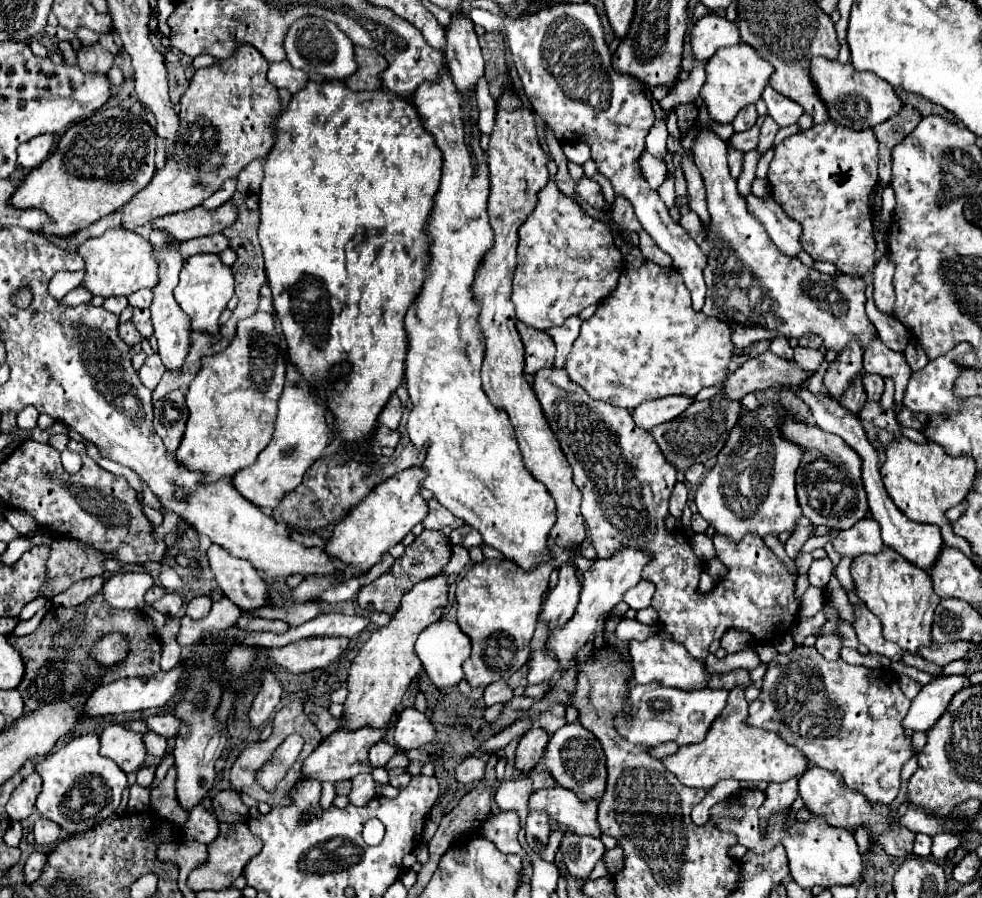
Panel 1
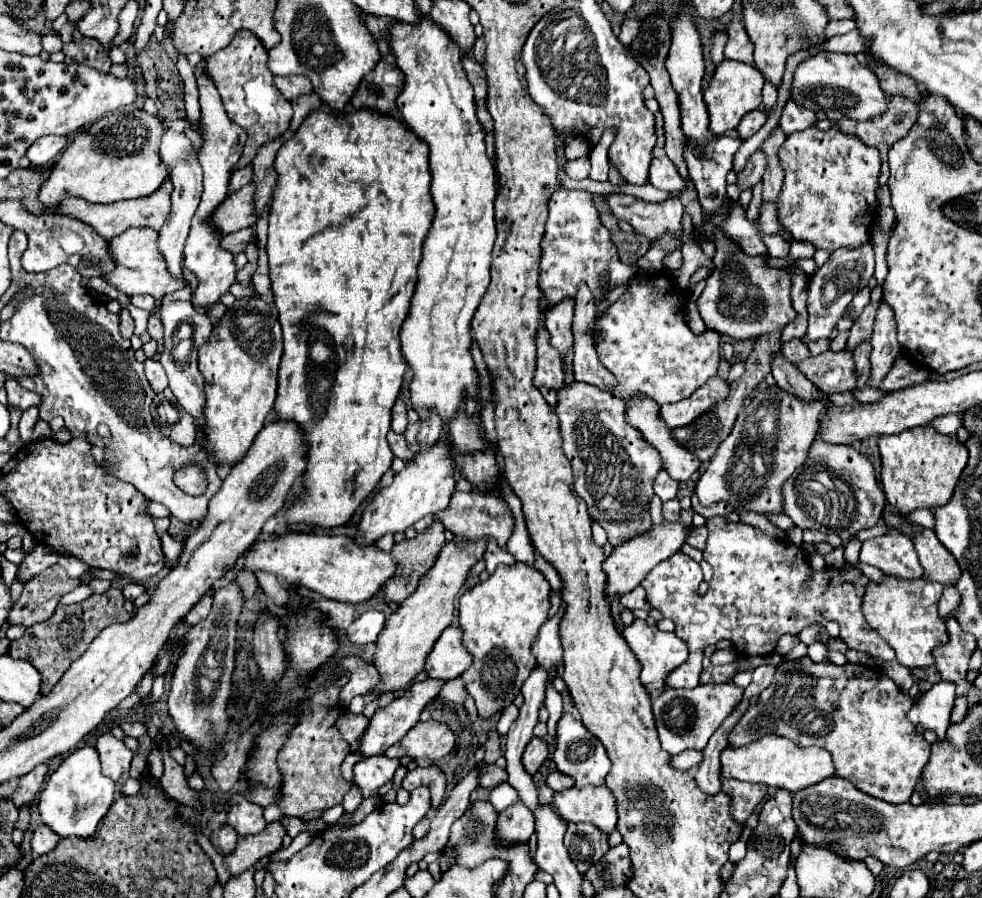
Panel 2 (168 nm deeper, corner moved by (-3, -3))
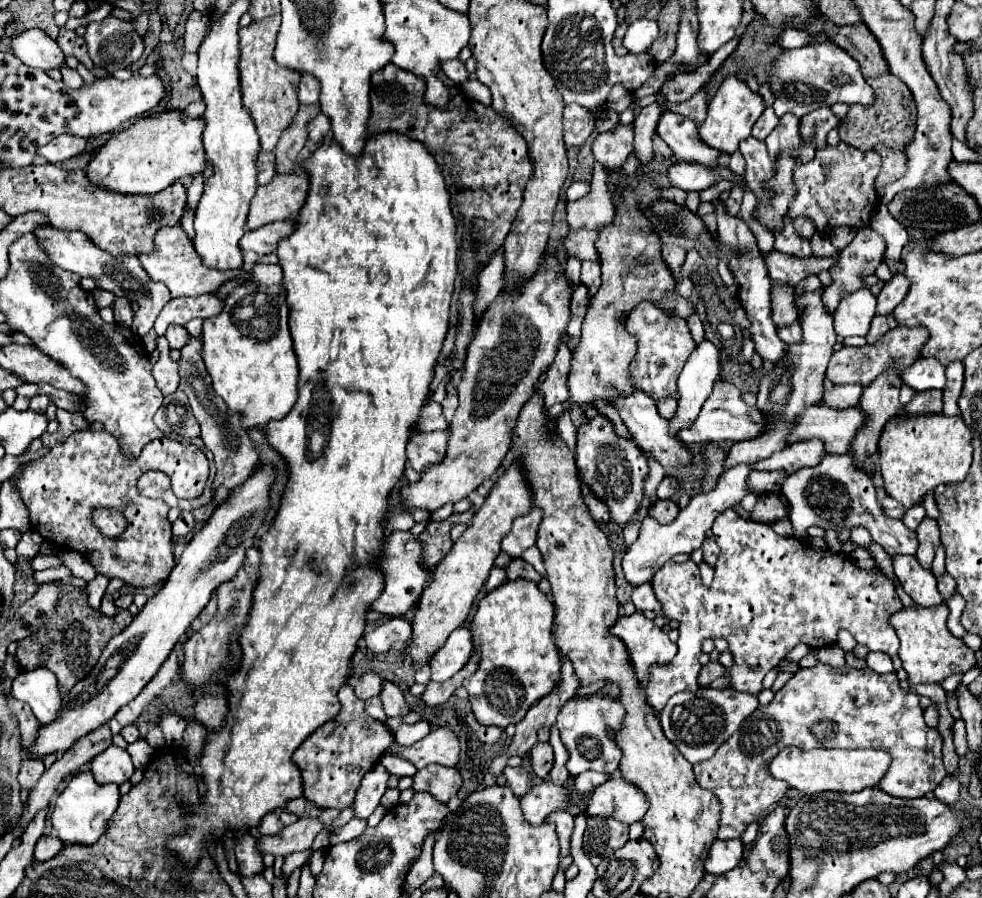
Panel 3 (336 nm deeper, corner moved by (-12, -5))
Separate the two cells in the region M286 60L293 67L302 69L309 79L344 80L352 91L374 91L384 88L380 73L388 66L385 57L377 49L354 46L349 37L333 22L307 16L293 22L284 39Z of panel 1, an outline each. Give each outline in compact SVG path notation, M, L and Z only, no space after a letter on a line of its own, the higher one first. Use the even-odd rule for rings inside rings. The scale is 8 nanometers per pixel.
M307 16L293 22L284 39L286 60L293 67L302 69L309 79L345 80L356 70L354 44L333 22Z
M354 46L354 61L356 70L345 78L345 85L352 91L374 91L384 88L380 73L388 66L385 57L377 49Z

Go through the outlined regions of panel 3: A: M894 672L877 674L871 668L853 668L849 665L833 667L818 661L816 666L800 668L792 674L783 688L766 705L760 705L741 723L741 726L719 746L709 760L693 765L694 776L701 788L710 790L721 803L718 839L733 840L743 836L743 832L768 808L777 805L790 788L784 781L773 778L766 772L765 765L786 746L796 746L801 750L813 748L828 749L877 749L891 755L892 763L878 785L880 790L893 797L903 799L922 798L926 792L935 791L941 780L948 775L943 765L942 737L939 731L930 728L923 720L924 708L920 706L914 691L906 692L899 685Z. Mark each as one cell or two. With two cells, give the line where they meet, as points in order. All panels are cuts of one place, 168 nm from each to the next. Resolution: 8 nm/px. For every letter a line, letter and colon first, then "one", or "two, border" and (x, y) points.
A: one

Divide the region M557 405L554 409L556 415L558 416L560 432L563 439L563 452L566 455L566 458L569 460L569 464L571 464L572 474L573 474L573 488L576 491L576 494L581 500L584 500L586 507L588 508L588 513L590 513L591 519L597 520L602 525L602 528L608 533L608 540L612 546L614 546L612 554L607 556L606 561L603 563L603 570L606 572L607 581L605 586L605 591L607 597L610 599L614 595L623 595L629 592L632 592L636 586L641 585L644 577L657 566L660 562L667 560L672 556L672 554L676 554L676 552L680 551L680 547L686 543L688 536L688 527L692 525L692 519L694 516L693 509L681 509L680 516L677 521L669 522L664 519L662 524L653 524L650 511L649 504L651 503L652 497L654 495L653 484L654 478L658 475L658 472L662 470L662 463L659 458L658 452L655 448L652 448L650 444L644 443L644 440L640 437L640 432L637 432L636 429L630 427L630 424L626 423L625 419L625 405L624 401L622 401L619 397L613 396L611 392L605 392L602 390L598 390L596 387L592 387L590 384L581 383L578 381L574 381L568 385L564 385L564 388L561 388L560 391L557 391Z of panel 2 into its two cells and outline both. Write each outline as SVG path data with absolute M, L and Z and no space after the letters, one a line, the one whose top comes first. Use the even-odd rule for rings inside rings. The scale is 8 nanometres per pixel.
M574 381L557 391L557 405L554 409L558 416L563 439L563 452L571 464L573 488L581 500L584 500L591 519L597 520L608 533L612 546L619 546L634 536L644 534L652 527L649 504L654 495L654 478L662 470L658 452L650 444L644 443L640 432L630 427L625 419L625 405L611 392L598 390L590 384Z
M681 509L677 521L669 522L664 519L662 524L652 524L648 532L634 536L631 540L615 546L612 554L607 556L603 563L603 570L606 572L607 581L605 591L610 599L614 595L623 595L632 592L636 586L641 585L644 577L660 562L667 560L680 551L680 547L686 543L688 527L692 525L694 516L693 509Z

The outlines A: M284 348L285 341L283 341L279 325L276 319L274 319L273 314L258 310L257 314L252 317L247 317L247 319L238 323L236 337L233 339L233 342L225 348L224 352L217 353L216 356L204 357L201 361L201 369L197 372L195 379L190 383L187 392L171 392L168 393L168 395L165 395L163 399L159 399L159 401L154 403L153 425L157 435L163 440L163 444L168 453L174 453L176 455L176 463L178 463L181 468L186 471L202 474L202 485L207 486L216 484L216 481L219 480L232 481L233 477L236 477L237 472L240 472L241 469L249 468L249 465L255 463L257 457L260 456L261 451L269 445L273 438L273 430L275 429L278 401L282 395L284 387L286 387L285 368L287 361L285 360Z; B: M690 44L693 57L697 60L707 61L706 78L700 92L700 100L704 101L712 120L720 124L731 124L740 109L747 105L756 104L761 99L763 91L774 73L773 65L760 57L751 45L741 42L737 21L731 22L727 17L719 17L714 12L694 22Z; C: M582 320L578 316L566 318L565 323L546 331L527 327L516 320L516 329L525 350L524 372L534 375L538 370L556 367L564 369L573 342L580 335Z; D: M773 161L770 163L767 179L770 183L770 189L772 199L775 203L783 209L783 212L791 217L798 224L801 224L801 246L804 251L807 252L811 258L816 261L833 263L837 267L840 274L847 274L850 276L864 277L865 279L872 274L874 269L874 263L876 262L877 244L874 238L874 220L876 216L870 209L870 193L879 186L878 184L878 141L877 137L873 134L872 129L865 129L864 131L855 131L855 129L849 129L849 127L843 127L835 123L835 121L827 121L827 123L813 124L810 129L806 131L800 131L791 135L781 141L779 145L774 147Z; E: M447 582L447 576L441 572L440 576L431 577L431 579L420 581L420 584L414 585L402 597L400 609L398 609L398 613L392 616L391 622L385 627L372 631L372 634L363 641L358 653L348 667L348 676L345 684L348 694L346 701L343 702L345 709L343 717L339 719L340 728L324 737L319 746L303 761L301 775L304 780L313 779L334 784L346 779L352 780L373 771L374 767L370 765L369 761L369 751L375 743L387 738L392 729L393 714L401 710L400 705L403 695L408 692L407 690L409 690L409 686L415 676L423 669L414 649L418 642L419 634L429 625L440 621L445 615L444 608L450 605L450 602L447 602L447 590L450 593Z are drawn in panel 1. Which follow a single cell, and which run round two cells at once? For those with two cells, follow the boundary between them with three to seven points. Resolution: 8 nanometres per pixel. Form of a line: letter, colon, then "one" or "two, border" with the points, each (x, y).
A: two, border (186, 392), (184, 399), (188, 415), (184, 431), (174, 452)
B: two, border (740, 42), (721, 46), (706, 60)
C: two, border (545, 332), (552, 339), (555, 349), (554, 365)
D: one
E: two, border (390, 724), (387, 723), (379, 728), (363, 727), (355, 731), (340, 729)

